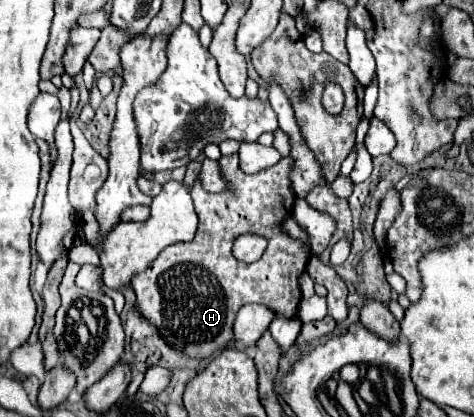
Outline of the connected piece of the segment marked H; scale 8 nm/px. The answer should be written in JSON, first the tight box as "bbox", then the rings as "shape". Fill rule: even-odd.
{"bbox":[133,155,309,359],"shape":[[[229,155],[219,159],[223,175],[233,185],[233,193],[219,193],[213,195],[203,189],[201,179],[197,177],[191,185],[191,197],[195,201],[195,209],[199,215],[199,229],[193,241],[189,243],[175,243],[169,245],[159,253],[159,257],[151,263],[151,267],[133,277],[135,293],[137,293],[137,311],[143,319],[147,319],[155,329],[159,329],[161,337],[165,337],[165,343],[185,353],[187,357],[195,359],[209,359],[217,349],[223,349],[233,341],[233,323],[237,317],[237,311],[247,303],[261,303],[269,307],[275,315],[283,317],[297,317],[297,307],[301,301],[301,289],[299,289],[299,275],[309,263],[309,247],[293,239],[285,229],[283,221],[289,217],[291,207],[297,199],[293,185],[291,185],[291,171],[293,171],[293,159],[281,157],[281,161],[265,171],[259,171],[255,175],[245,175],[239,169],[239,157]],[[239,235],[263,235],[267,239],[267,249],[263,257],[255,263],[241,263],[233,255],[233,241]]]}

